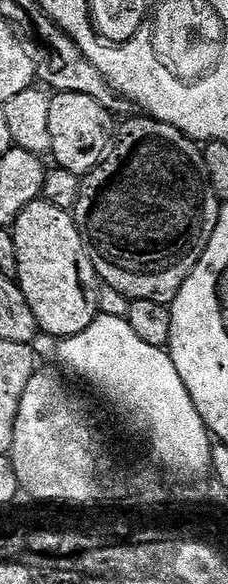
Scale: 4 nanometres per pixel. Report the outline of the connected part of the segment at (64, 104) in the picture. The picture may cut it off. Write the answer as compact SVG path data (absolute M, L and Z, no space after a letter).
M55 93L49 103L49 139L54 164L82 179L111 152L117 140L117 119L89 95Z

